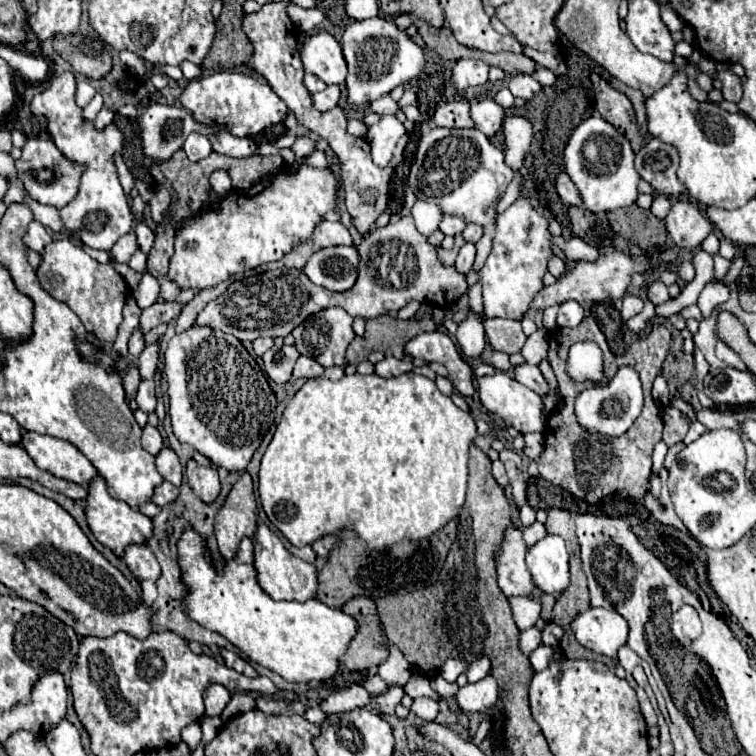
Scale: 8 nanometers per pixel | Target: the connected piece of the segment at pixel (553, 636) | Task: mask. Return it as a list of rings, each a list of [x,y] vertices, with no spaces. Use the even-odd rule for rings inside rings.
[[[546,623],[546,629],[542,631],[542,643],[556,647],[560,637],[562,637],[562,629],[558,625],[554,625],[554,623]]]

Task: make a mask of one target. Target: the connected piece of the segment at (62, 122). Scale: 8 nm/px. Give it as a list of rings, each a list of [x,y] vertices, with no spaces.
[[[64,71],[58,75],[44,91],[34,95],[32,113],[42,113],[48,119],[48,131],[54,135],[56,147],[70,159],[82,163],[84,175],[80,181],[80,191],[74,201],[60,209],[64,225],[80,235],[80,239],[102,251],[110,251],[112,245],[126,233],[134,229],[134,217],[130,215],[126,193],[118,181],[118,173],[114,167],[112,155],[122,151],[122,133],[110,123],[104,131],[96,131],[92,121],[82,119],[82,109],[76,105],[76,75],[72,71]]]

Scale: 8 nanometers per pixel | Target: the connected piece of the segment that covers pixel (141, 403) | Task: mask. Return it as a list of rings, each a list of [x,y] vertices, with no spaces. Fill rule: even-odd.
[[[142,379],[140,387],[138,387],[136,403],[138,403],[138,409],[142,409],[144,413],[154,413],[154,409],[156,409],[156,395],[154,395],[154,381],[146,381],[146,379]]]

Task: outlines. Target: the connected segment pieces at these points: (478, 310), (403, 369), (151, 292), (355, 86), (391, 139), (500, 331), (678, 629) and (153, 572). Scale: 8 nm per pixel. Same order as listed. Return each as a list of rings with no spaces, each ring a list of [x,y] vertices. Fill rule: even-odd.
[[[480,283],[470,287],[470,291],[468,291],[468,305],[470,305],[472,313],[476,313],[482,319],[482,285]]]
[[[386,357],[380,363],[376,363],[376,373],[380,377],[396,377],[396,375],[408,373],[412,369],[414,369],[414,365],[410,361],[400,361],[400,359],[394,359],[394,357]]]
[[[144,273],[138,289],[134,291],[134,297],[136,297],[136,301],[138,301],[138,307],[140,307],[140,309],[150,307],[150,305],[158,299],[158,293],[160,293],[158,279],[152,277],[150,273]]]
[[[386,17],[354,21],[352,25],[348,25],[342,35],[342,51],[348,63],[346,89],[348,89],[348,103],[352,105],[364,105],[376,101],[384,93],[390,93],[396,85],[408,83],[424,69],[422,49]],[[368,59],[376,59],[376,63],[366,63]]]
[[[382,115],[382,119],[370,127],[366,141],[372,147],[372,161],[378,167],[388,167],[394,147],[404,133],[404,125],[394,115]]]
[[[486,319],[484,331],[490,347],[502,353],[520,353],[526,341],[526,335],[520,327],[520,321],[512,319]]]
[[[682,605],[672,615],[672,633],[682,645],[698,639],[702,633],[702,623],[698,619],[698,611],[690,605]]]
[[[128,545],[126,555],[122,559],[134,573],[134,577],[140,581],[144,579],[156,581],[160,577],[160,565],[148,545]]]

